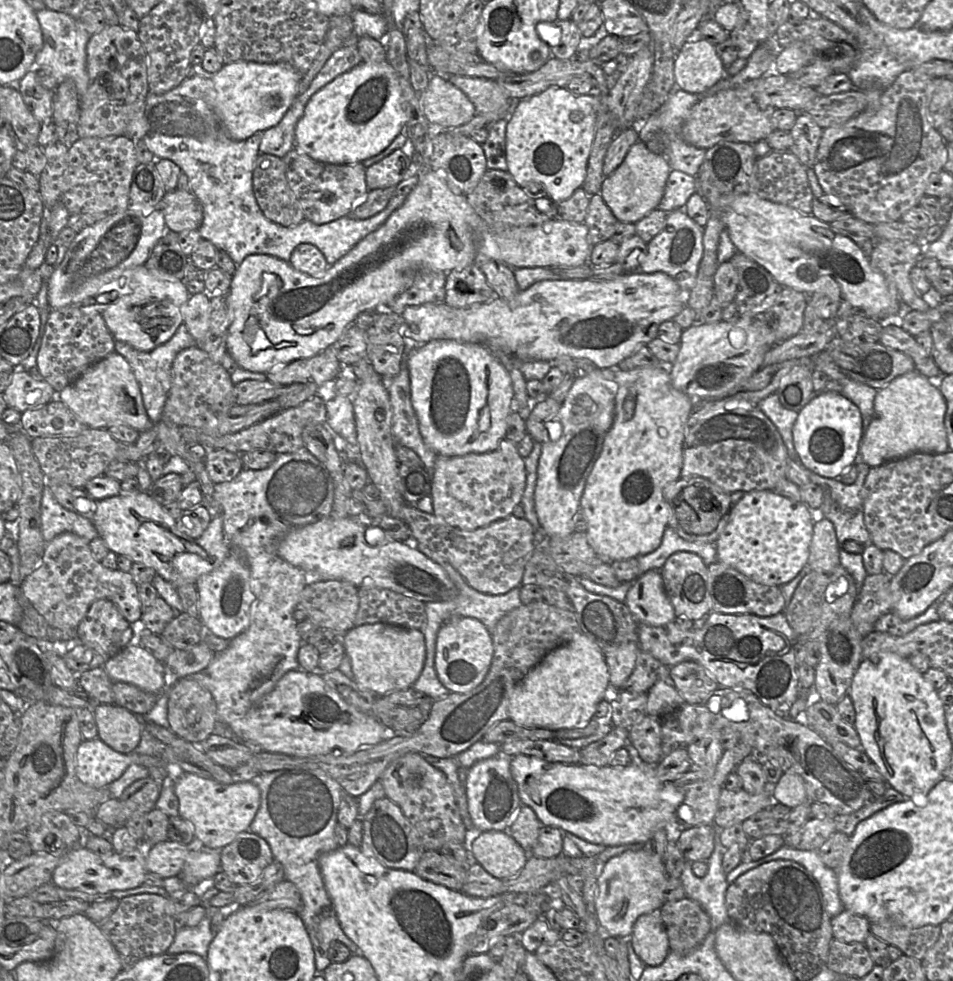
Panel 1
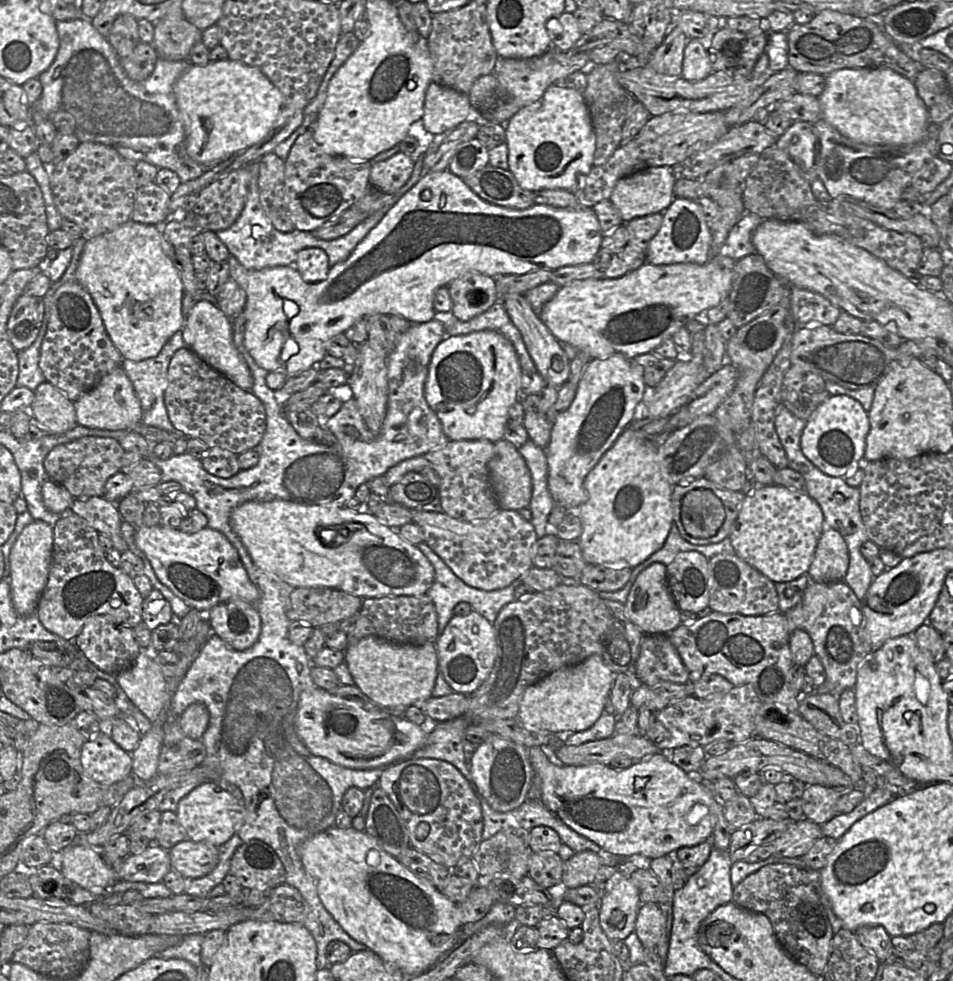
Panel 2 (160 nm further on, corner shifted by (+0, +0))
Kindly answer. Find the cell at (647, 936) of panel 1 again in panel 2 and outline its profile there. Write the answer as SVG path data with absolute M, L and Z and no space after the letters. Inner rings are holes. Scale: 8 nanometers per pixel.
M657 903L642 904L636 918L635 933L645 949L655 949L666 930L666 918Z

